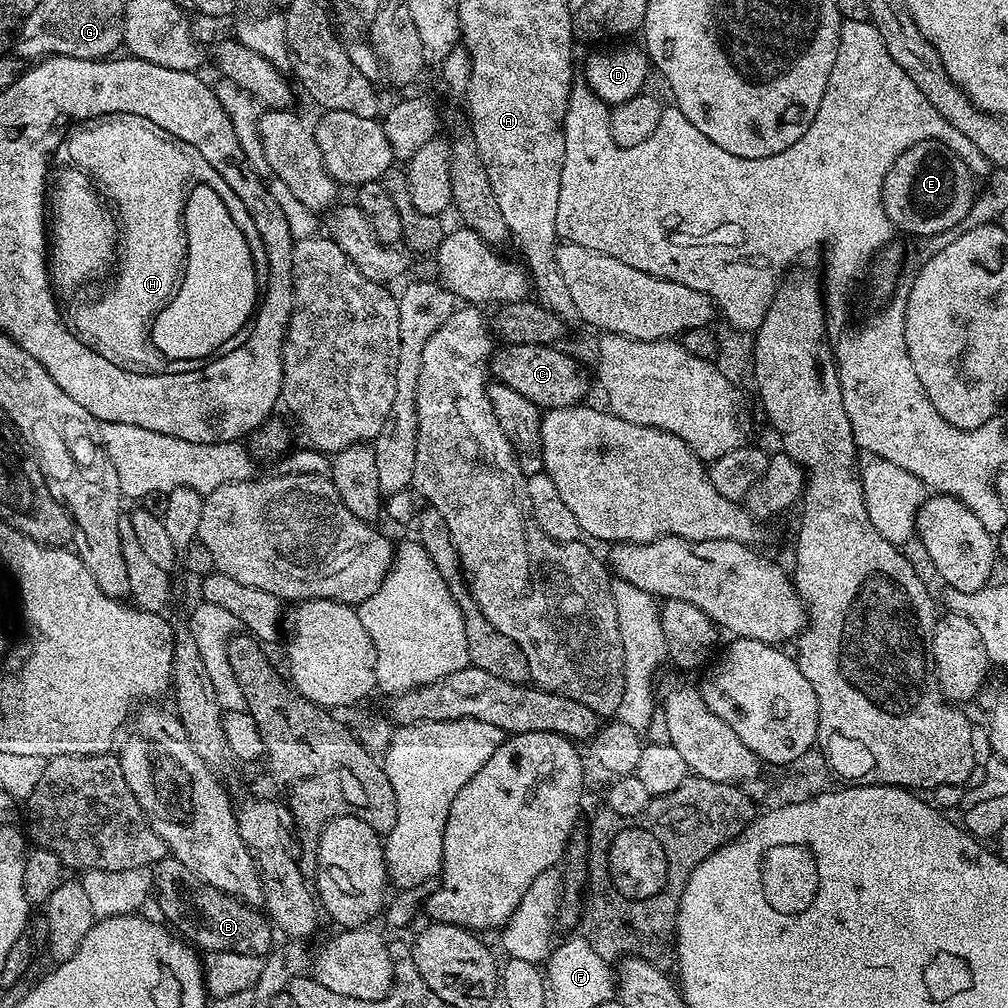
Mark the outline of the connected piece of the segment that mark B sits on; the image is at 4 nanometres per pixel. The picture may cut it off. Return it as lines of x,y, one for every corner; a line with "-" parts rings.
171,858
159,860
152,865
150,871
154,904
156,900
161,914
165,916
163,919
197,949
205,953
237,952
263,957
273,947
273,925
261,911
256,912
258,910
255,907
219,892
214,886
204,884
177,860

